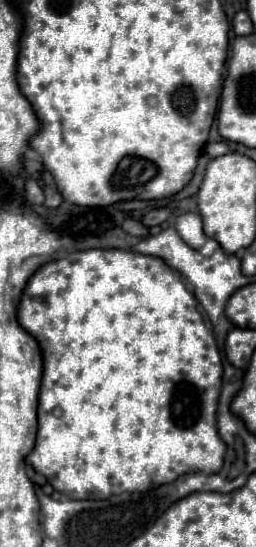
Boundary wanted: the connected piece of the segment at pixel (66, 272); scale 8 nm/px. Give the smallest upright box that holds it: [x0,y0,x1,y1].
[18,249,226,499]

